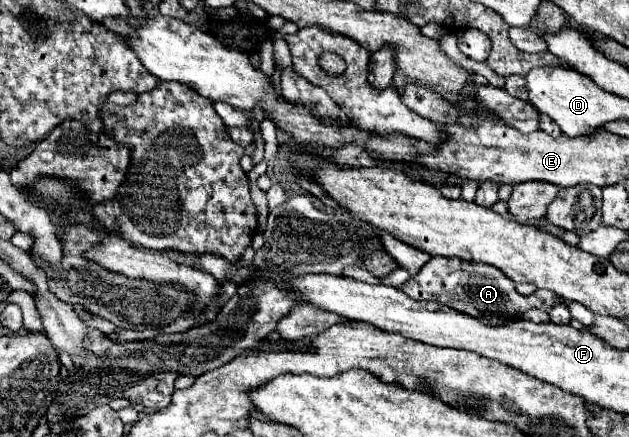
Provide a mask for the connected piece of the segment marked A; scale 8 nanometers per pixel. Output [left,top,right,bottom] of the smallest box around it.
[401,256,563,326]

